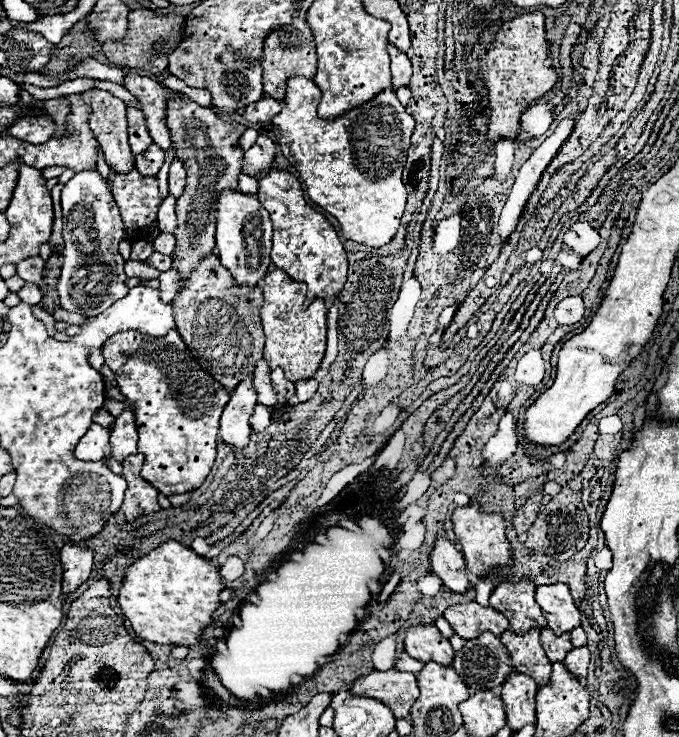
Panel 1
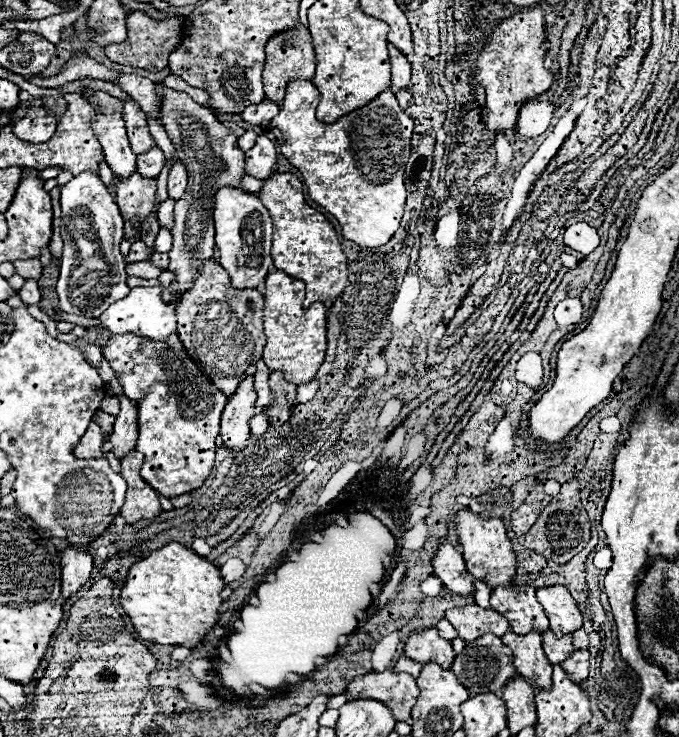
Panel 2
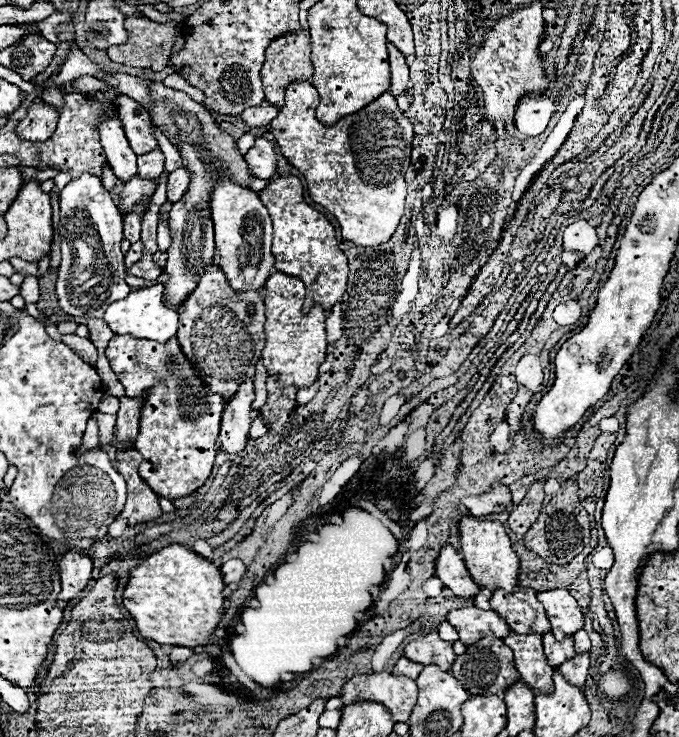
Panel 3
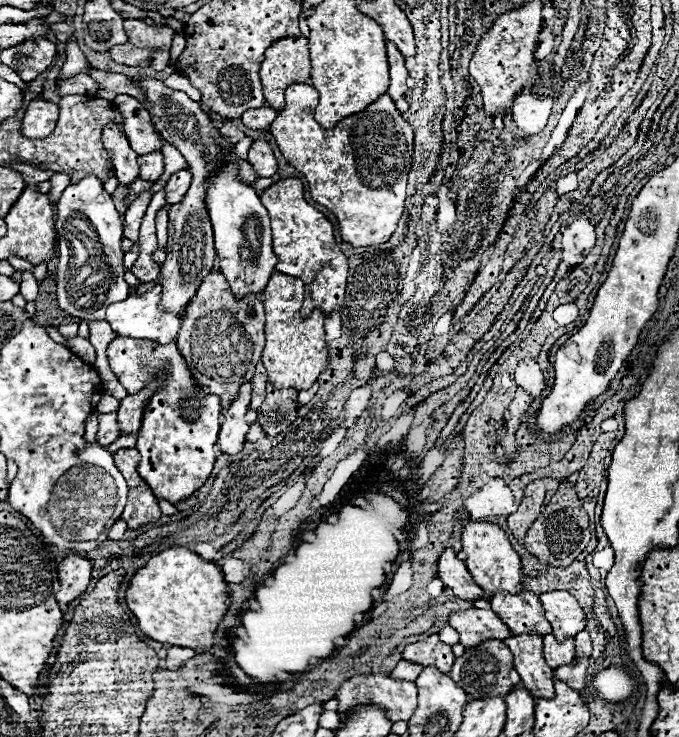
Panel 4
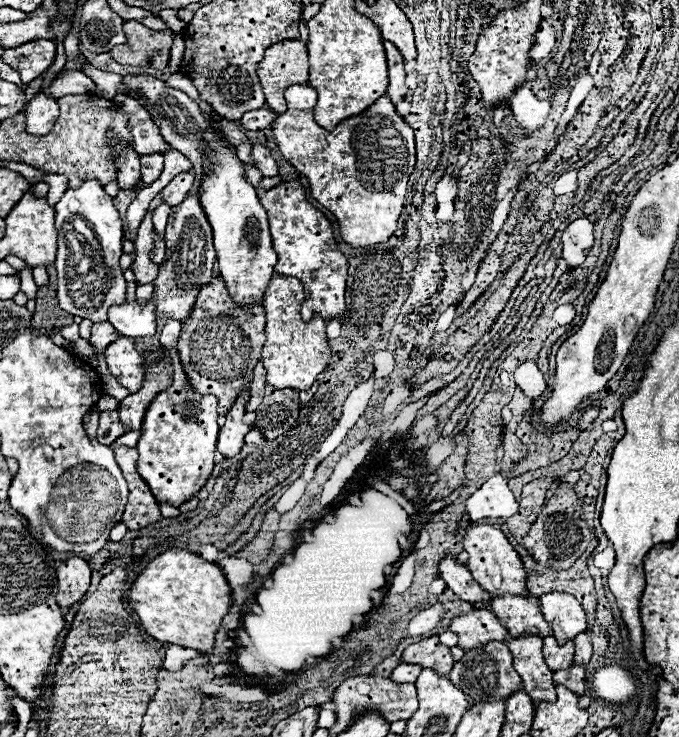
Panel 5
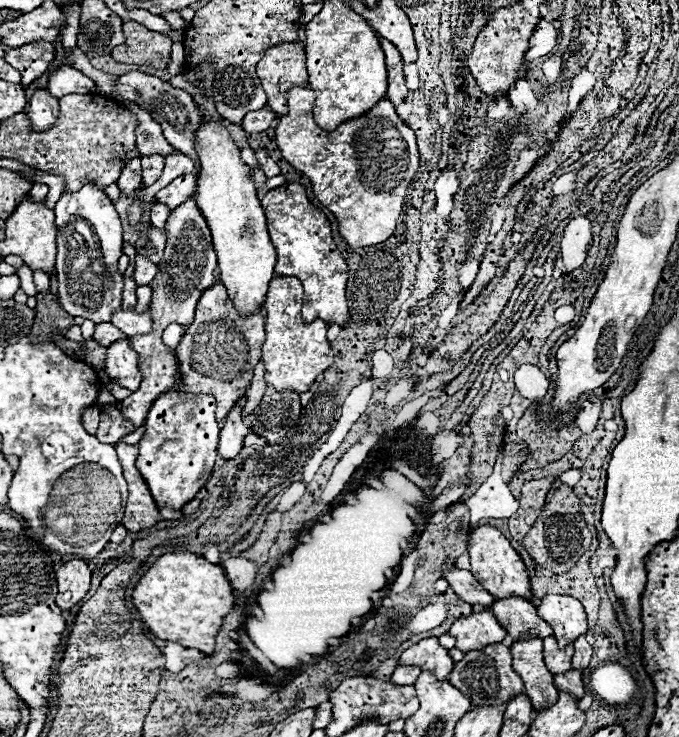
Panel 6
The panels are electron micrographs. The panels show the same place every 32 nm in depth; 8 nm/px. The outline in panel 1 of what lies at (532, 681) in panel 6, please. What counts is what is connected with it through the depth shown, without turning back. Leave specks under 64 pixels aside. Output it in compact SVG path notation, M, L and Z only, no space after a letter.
M532 628L526 634L514 634L506 630L502 636L502 644L510 650L512 666L516 672L530 676L538 686L550 682L552 664L546 660L546 654L540 646L540 630Z

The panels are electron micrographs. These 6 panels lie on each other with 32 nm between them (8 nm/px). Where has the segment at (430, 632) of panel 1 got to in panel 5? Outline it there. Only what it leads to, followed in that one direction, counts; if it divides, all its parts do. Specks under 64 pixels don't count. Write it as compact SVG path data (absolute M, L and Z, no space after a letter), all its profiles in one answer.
M438 636L424 638L424 640L408 646L402 652L402 662L418 664L422 668L432 668L432 670L436 670L438 676L448 676L448 672L454 666L454 658L450 654L450 648L442 646L438 642Z

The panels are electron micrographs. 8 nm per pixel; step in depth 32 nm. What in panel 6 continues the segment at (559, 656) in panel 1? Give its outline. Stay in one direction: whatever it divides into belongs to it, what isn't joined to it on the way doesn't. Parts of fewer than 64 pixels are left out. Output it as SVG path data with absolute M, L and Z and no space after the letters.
M548 636L544 638L544 660L546 660L546 666L552 674L564 674L568 672L572 666L572 654L574 654L574 646L566 646L564 650L558 648L556 644L556 638L554 636Z

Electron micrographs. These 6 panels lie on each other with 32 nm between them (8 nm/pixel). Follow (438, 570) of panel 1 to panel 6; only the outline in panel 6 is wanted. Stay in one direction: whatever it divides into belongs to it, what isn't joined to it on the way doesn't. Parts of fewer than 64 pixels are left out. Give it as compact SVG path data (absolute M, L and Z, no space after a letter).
M454 564L444 566L444 578L448 580L450 588L466 602L472 606L482 606L484 610L490 610L494 604L494 598L482 588L482 584L468 572L454 568Z

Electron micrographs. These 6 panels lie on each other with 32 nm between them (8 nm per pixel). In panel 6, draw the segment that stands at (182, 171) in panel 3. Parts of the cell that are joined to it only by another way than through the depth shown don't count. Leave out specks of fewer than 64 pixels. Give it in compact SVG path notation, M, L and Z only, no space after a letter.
M194 174L182 176L182 178L172 180L168 186L164 186L158 192L158 202L166 204L170 210L174 210L180 204L184 204L190 196L194 196L194 190L196 190L196 176Z

